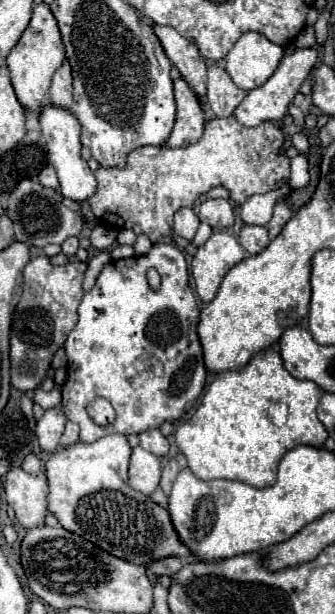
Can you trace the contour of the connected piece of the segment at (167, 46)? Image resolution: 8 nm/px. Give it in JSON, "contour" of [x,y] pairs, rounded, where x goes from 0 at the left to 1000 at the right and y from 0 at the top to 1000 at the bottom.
{"contour":[[[463,41],[457,50],[475,60],[504,99],[534,112],[534,119],[558,132],[558,138],[588,151],[588,158],[600,164],[600,174],[612,178],[618,197],[624,197],[630,184],[624,184],[624,174],[618,174],[618,164],[612,164],[618,106],[612,106],[606,93],[588,86],[588,77],[576,73],[576,67],[534,57],[516,44]]]}

